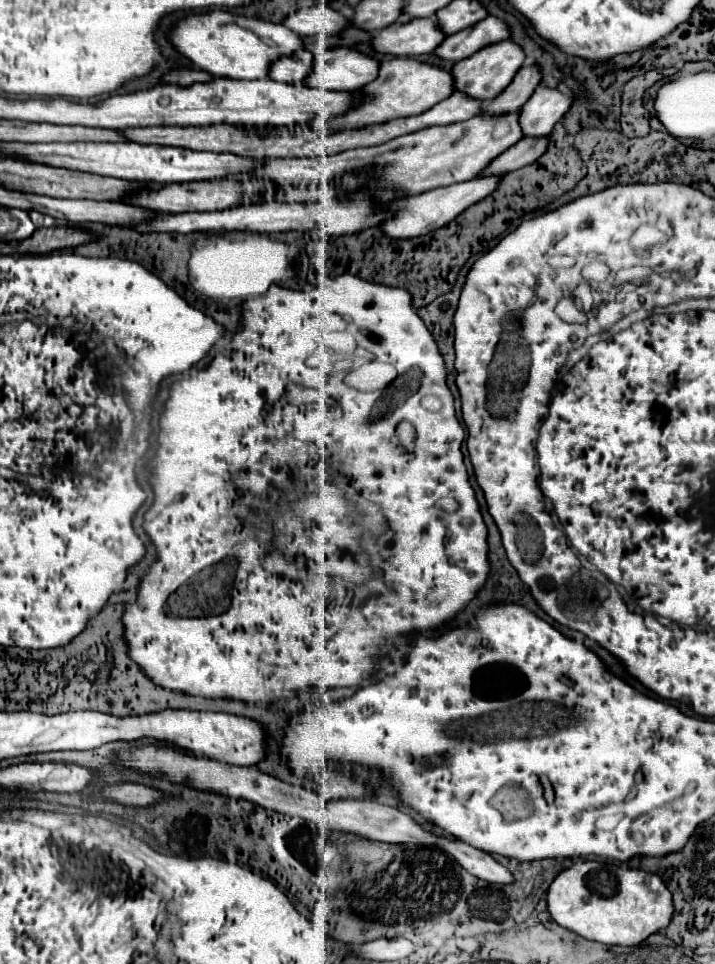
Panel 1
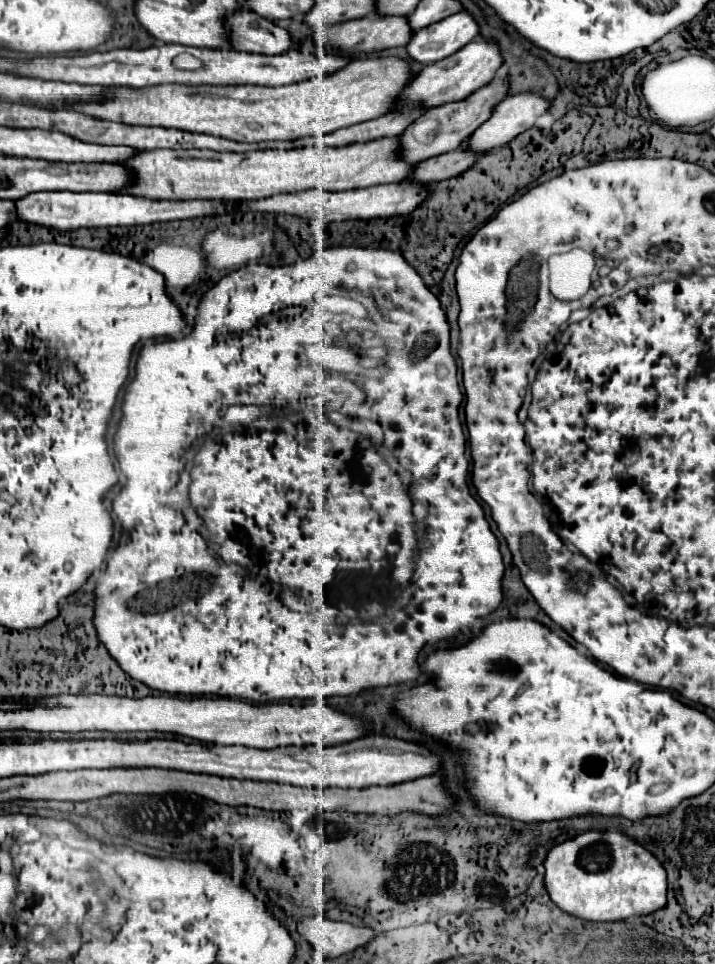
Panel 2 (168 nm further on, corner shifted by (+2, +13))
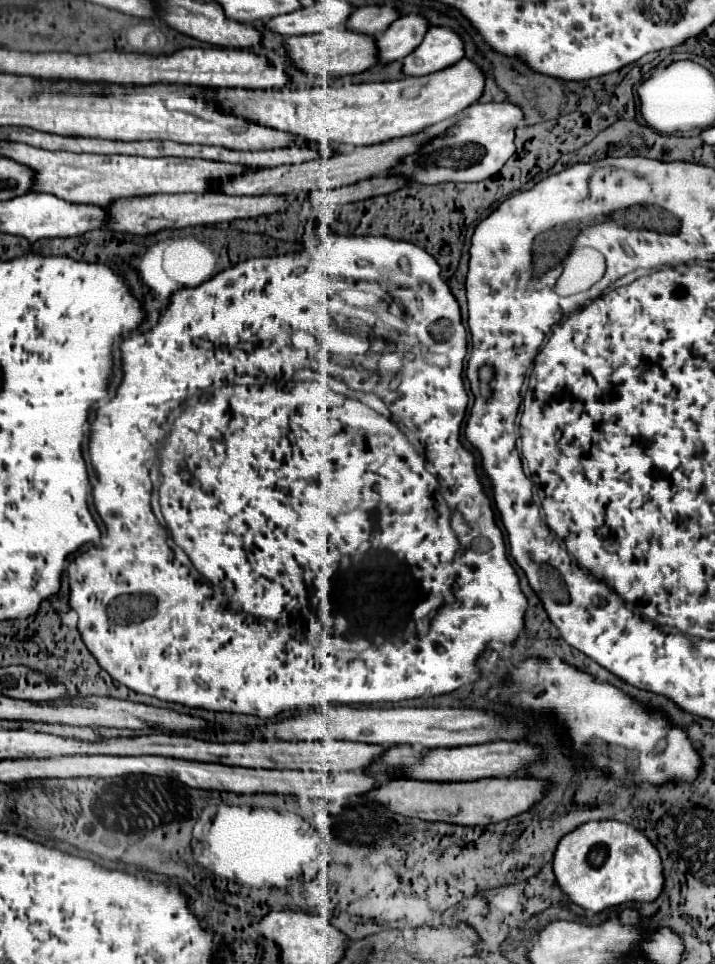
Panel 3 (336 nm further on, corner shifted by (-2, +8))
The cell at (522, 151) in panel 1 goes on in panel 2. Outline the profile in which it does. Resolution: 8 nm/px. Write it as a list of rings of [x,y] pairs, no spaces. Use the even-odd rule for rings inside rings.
[[[464,150],[446,152],[440,156],[434,156],[430,160],[418,162],[412,178],[418,182],[424,182],[424,184],[456,178],[456,176],[464,174],[466,170],[470,170],[482,156],[486,156],[486,154],[484,152],[472,152],[472,150],[470,152],[464,152]]]

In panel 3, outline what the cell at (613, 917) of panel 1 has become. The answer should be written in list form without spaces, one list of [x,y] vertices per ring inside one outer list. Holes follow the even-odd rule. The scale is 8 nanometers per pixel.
[[[588,821],[566,833],[554,853],[554,873],[570,901],[586,911],[606,911],[624,903],[654,901],[662,893],[662,861],[656,847],[628,823]]]

